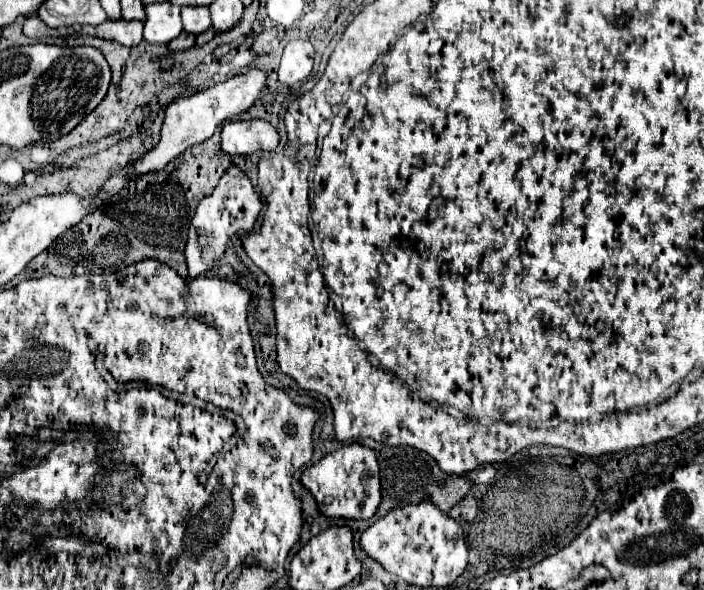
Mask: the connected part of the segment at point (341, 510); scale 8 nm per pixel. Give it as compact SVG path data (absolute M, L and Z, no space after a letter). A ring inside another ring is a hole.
M357 442L325 454L325 458L321 458L317 464L305 468L301 484L315 496L319 510L329 518L369 520L381 504L381 480L377 456L371 448L361 446Z

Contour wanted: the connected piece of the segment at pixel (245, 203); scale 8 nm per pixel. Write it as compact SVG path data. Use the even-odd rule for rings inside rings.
M231 166L223 174L223 178L219 180L219 184L213 190L213 194L209 198L205 198L205 200L199 202L197 212L195 212L193 220L191 220L187 248L185 248L189 276L191 278L197 278L197 276L203 276L207 270L211 270L213 262L219 262L219 258L229 248L229 240L233 236L237 236L237 234L241 236L241 234L247 234L247 232L253 230L253 226L255 226L255 222L259 218L261 208L263 208L263 202L255 194L255 190L253 190L251 180L247 178L247 174L243 174L237 166ZM207 248L211 250L211 256L213 256L211 262L207 262L203 258L203 254L205 254Z

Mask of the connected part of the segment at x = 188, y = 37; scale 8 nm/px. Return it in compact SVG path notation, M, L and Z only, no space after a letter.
M181 32L181 34L179 34L173 42L169 42L167 46L169 46L169 50L173 50L173 52L189 50L189 48L193 48L193 46L195 46L195 36L193 36L193 34L189 34L189 32Z

